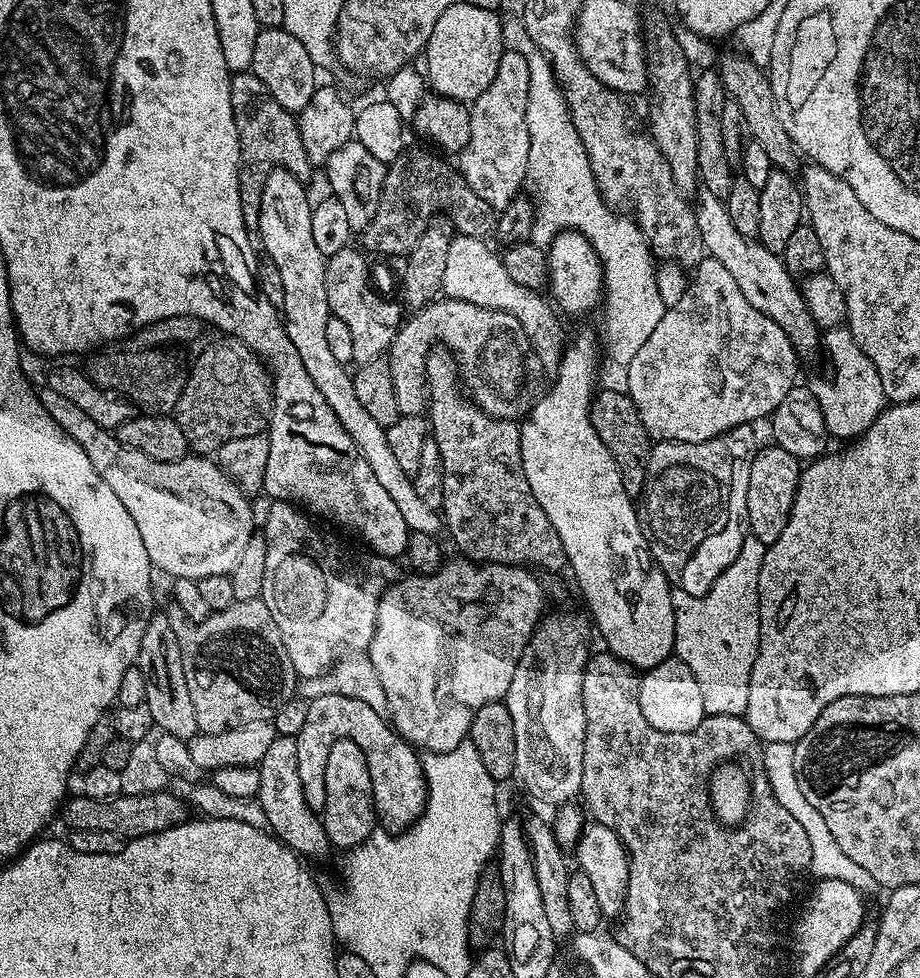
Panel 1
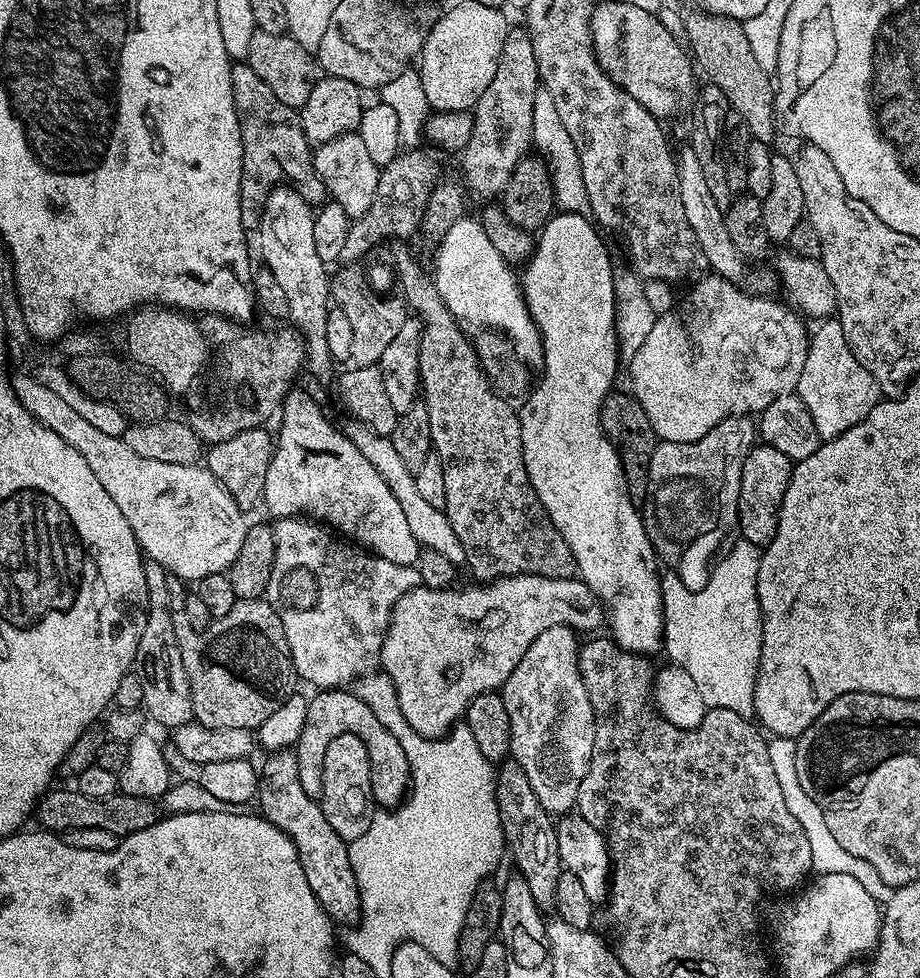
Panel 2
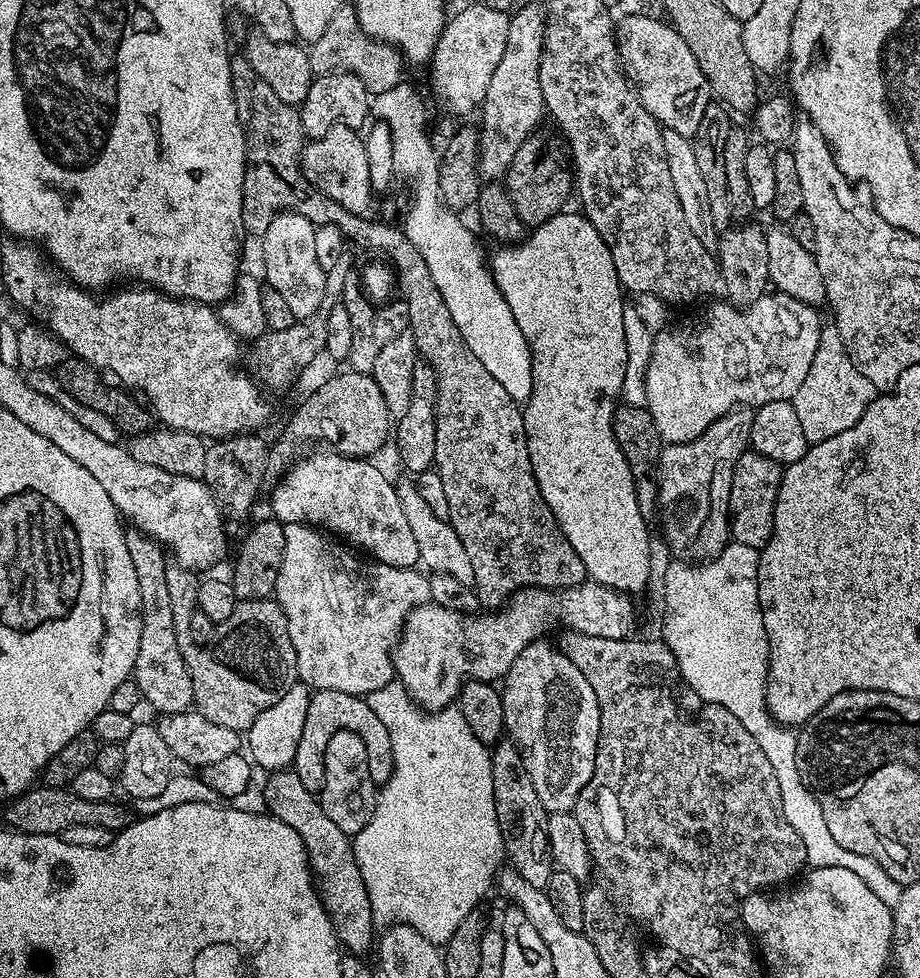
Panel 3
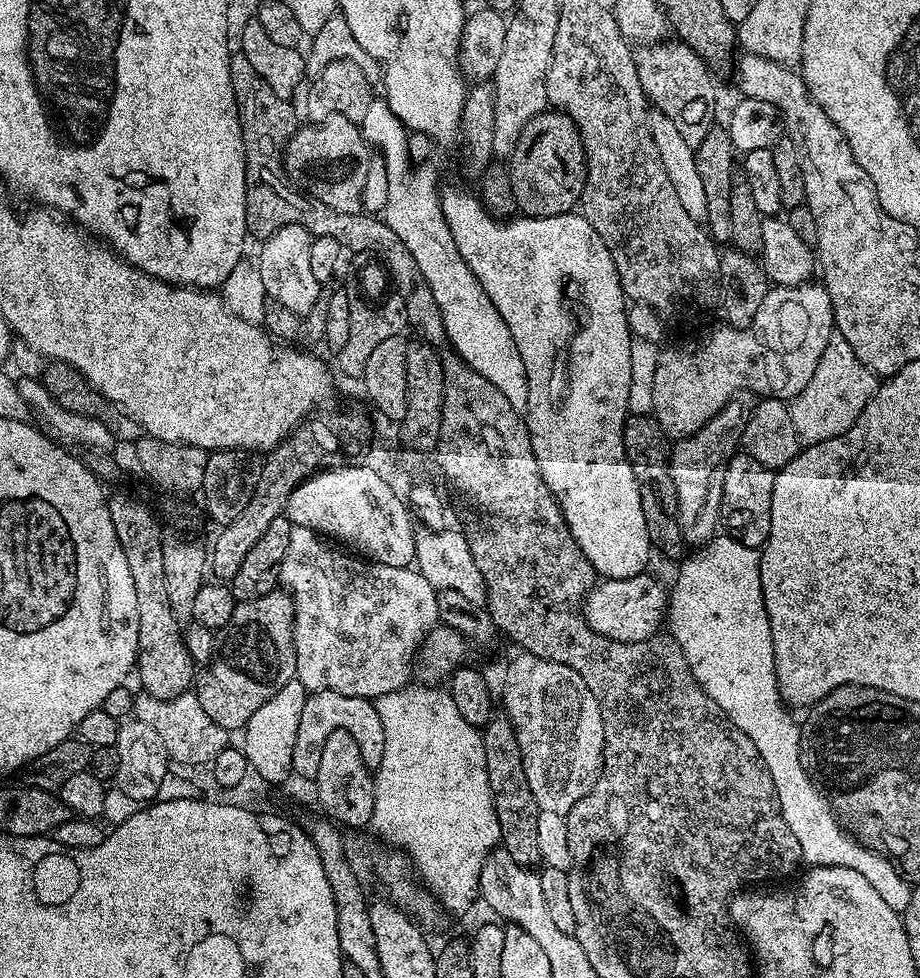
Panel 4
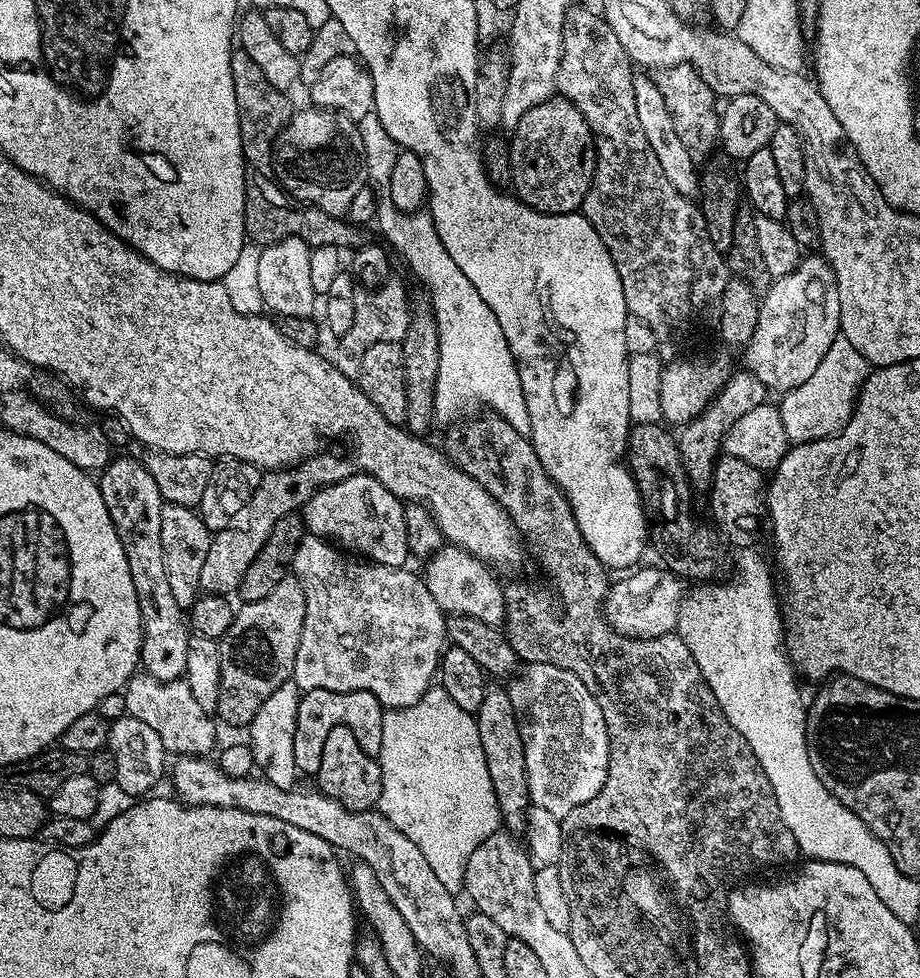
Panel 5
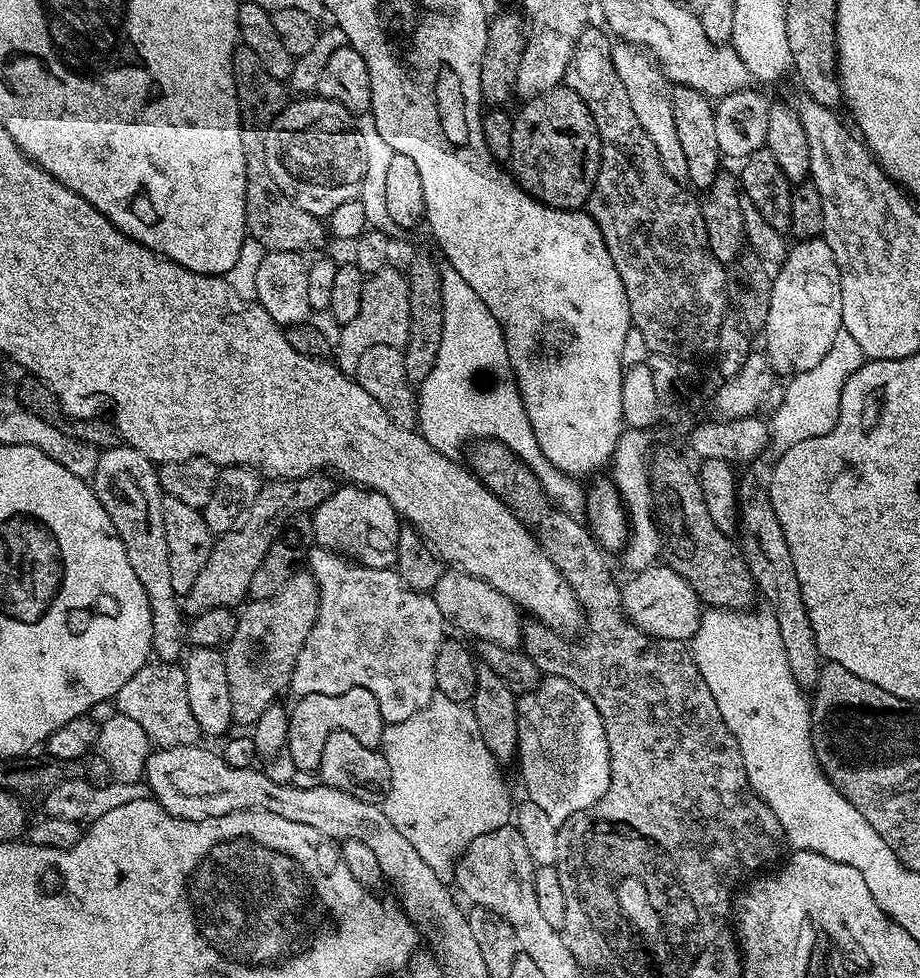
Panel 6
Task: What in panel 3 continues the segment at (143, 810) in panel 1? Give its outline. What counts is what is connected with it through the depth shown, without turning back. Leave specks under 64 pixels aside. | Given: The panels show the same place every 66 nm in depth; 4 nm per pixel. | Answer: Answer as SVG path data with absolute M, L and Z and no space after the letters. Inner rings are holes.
M33 786L5 807L8 809L4 816L8 819L7 827L18 832L59 836L62 830L66 830L66 826L102 826L115 834L121 832L134 819L131 811L128 813L122 805L116 803L115 799L86 802L86 798L78 798L78 794L74 794L71 787Z

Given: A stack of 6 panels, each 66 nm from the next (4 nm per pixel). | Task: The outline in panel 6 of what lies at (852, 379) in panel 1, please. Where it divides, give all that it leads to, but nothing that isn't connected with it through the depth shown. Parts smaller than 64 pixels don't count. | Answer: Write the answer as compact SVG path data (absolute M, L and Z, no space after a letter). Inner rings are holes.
M841 331L834 337L834 346L830 346L826 358L814 366L814 370L797 372L787 381L784 393L780 396L780 405L776 413L770 416L770 444L776 450L794 446L803 440L818 438L822 434L830 434L838 422L840 403L842 402L842 386L866 362L862 346L850 338L850 334Z

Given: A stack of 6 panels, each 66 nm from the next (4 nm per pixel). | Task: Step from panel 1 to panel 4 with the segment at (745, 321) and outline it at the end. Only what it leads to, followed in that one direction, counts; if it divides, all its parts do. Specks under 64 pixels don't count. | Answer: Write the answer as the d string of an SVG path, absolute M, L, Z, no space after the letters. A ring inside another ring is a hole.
M820 282L800 284L797 288L776 286L765 294L765 300L754 314L749 327L723 327L714 329L701 340L676 344L668 349L665 347L661 351L658 370L654 373L652 415L673 441L693 436L698 430L702 430L702 426L706 426L706 422L710 422L714 414L724 409L726 402L730 402L741 392L788 402L802 390L806 390L806 382L810 382L810 377L814 375L818 358L822 358L822 350L826 350L826 342L830 342L834 335L832 299L828 289Z

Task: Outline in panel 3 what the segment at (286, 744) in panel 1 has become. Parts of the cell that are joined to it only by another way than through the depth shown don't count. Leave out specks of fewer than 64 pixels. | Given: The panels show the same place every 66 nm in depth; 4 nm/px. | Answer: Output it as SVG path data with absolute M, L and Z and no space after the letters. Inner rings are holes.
M291 770L273 771L264 784L264 804L271 816L286 822L302 838L308 851L308 867L312 870L320 901L334 926L334 934L341 949L352 954L368 954L373 951L378 925L372 921L370 894L366 894L366 882L362 882L362 870L354 858L349 833L343 832L322 810L317 793L306 790L298 782L298 774Z

